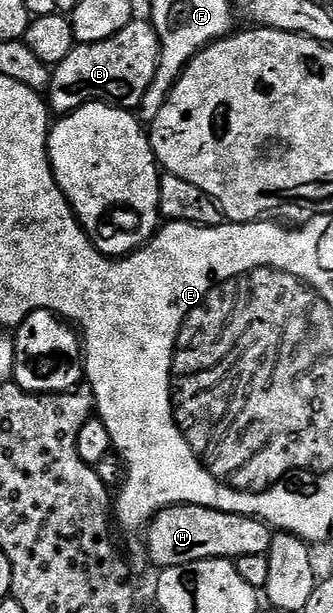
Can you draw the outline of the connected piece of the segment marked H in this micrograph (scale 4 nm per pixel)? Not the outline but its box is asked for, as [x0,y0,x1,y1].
[146,503,274,569]

